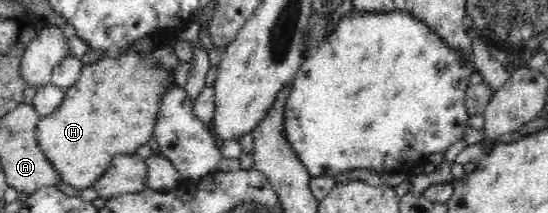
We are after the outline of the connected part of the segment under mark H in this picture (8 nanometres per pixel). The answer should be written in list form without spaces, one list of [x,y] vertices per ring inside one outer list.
[[[129,50],[119,55],[103,55],[93,57],[83,65],[79,79],[66,90],[59,109],[41,116],[37,125],[37,142],[60,174],[60,184],[72,185],[78,190],[91,188],[106,173],[116,155],[135,154],[139,147],[145,145],[153,137],[161,97],[165,95],[167,85],[174,81],[174,72],[153,61],[148,52]]]

